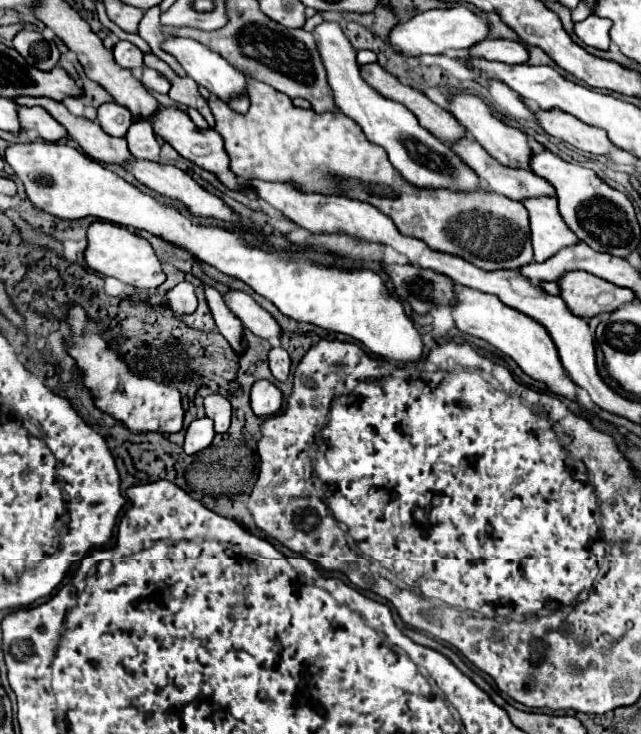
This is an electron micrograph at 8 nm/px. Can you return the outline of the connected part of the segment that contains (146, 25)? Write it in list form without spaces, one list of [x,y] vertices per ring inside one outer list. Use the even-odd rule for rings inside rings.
[[[157,5],[157,7],[151,7],[151,9],[143,15],[143,19],[141,19],[141,23],[139,23],[139,35],[149,43],[151,51],[153,51],[157,57],[165,61],[177,75],[185,77],[186,73],[181,65],[172,55],[167,53],[167,51],[163,51],[163,47],[161,47],[167,37],[159,31],[159,25],[161,25],[161,23],[159,23],[159,15],[161,15],[159,5]]]

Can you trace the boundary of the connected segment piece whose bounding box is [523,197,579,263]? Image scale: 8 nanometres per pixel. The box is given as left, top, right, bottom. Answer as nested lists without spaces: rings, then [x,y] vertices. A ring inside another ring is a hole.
[[[543,197],[543,199],[527,199],[523,205],[529,211],[531,219],[531,241],[535,251],[535,261],[543,263],[545,259],[553,257],[561,247],[569,247],[579,243],[577,235],[565,227],[561,213],[557,211],[557,199]]]

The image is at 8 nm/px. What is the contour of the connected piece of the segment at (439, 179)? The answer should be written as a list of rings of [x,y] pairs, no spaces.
[[[321,23],[315,27],[315,37],[319,37],[317,41],[317,47],[319,47],[319,53],[321,53],[321,59],[323,59],[323,65],[327,69],[327,79],[329,79],[329,85],[335,93],[335,103],[339,107],[339,111],[347,117],[351,117],[361,129],[363,133],[367,135],[367,139],[379,147],[383,147],[389,155],[389,161],[391,165],[397,169],[397,173],[405,179],[409,179],[409,183],[413,187],[419,187],[419,189],[441,189],[445,187],[447,191],[489,191],[479,179],[477,175],[473,175],[473,171],[469,171],[469,167],[465,167],[465,163],[461,163],[461,159],[457,159],[457,153],[453,153],[453,149],[449,149],[449,145],[445,145],[443,141],[439,141],[435,135],[431,135],[427,129],[423,129],[417,121],[417,117],[407,109],[403,107],[401,103],[395,103],[395,101],[389,101],[385,99],[383,95],[379,95],[375,89],[371,89],[363,77],[359,75],[359,65],[355,61],[355,49],[351,47],[351,43],[347,41],[347,37],[343,35],[341,27],[337,23]]]

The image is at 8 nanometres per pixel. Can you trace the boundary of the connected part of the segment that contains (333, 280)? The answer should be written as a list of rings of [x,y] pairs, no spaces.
[[[11,143],[5,149],[5,161],[25,185],[29,201],[53,217],[81,219],[91,215],[115,225],[145,229],[177,247],[183,247],[193,257],[213,265],[221,273],[241,279],[291,319],[349,335],[387,361],[417,363],[423,359],[423,337],[419,329],[407,317],[399,299],[389,295],[381,277],[369,269],[339,269],[307,259],[287,259],[283,253],[251,247],[241,239],[241,235],[229,233],[221,227],[195,225],[173,205],[163,205],[151,195],[141,193],[137,187],[69,143]]]

